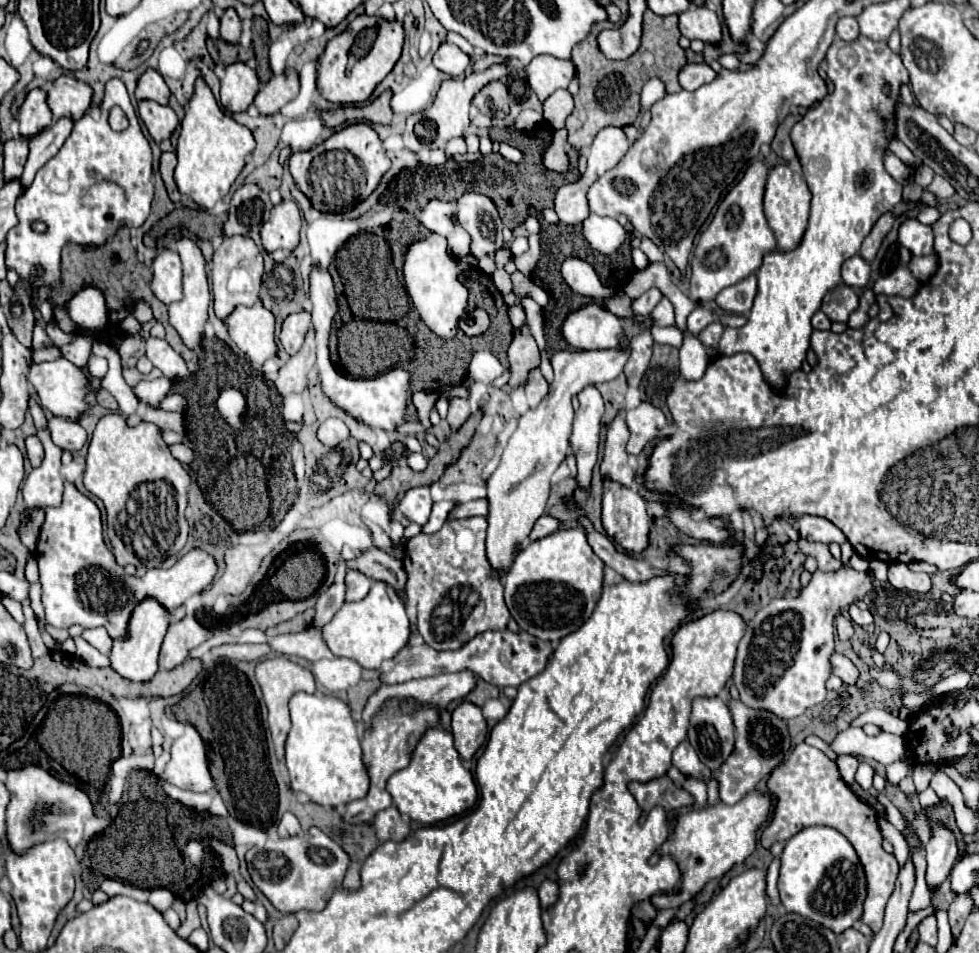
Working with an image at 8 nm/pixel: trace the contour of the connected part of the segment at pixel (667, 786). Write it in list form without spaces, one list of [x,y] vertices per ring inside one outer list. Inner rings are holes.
[[[660,776],[650,782],[630,782],[628,788],[642,808],[640,824],[654,806],[662,806],[664,810],[676,810],[694,804],[694,796],[686,788],[676,788],[676,784],[668,776]]]

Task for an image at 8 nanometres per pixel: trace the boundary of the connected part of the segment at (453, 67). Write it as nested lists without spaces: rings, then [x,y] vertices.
[[[442,42],[438,52],[434,54],[434,66],[454,78],[460,76],[468,68],[468,64],[470,64],[470,56],[450,42]]]

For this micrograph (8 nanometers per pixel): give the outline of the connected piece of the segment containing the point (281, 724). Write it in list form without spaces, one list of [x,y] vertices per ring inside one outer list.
[[[274,656],[274,658],[260,660],[260,662],[256,664],[256,678],[258,678],[258,684],[260,684],[262,694],[264,694],[264,702],[268,710],[268,727],[272,730],[272,738],[274,738],[274,744],[276,744],[276,754],[278,754],[280,764],[282,764],[282,760],[284,760],[284,740],[286,740],[288,730],[290,730],[288,700],[290,700],[290,696],[292,696],[294,692],[298,692],[298,690],[304,690],[304,692],[314,694],[314,692],[316,692],[314,676],[312,676],[310,670],[298,666],[296,662],[288,660],[286,656]]]

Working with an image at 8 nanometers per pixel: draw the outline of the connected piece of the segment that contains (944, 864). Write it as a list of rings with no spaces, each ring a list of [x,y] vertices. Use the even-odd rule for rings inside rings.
[[[930,820],[930,840],[926,842],[926,860],[928,860],[928,872],[926,882],[932,890],[938,890],[938,886],[946,880],[948,872],[952,870],[958,854],[958,842],[954,832],[944,826],[938,820]]]

